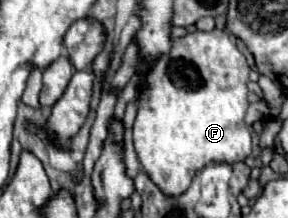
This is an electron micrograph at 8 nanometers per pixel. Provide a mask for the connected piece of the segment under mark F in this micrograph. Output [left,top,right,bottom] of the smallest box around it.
[133,28,251,196]

